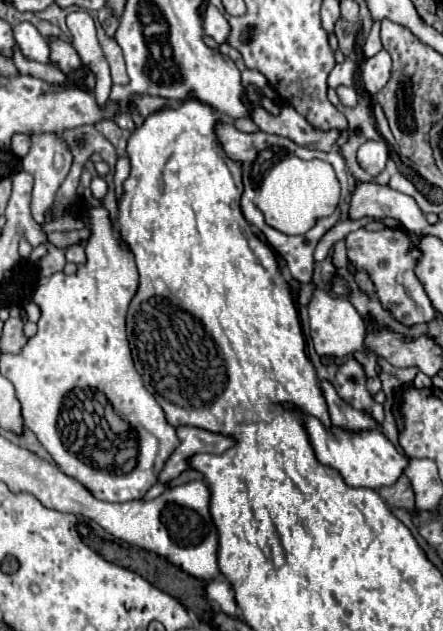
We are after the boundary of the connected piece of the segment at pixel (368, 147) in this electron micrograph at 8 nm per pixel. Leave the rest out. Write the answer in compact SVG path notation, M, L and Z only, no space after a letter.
M367 141L357 151L359 165L373 177L377 177L385 169L387 159L389 159L389 149L385 141Z

